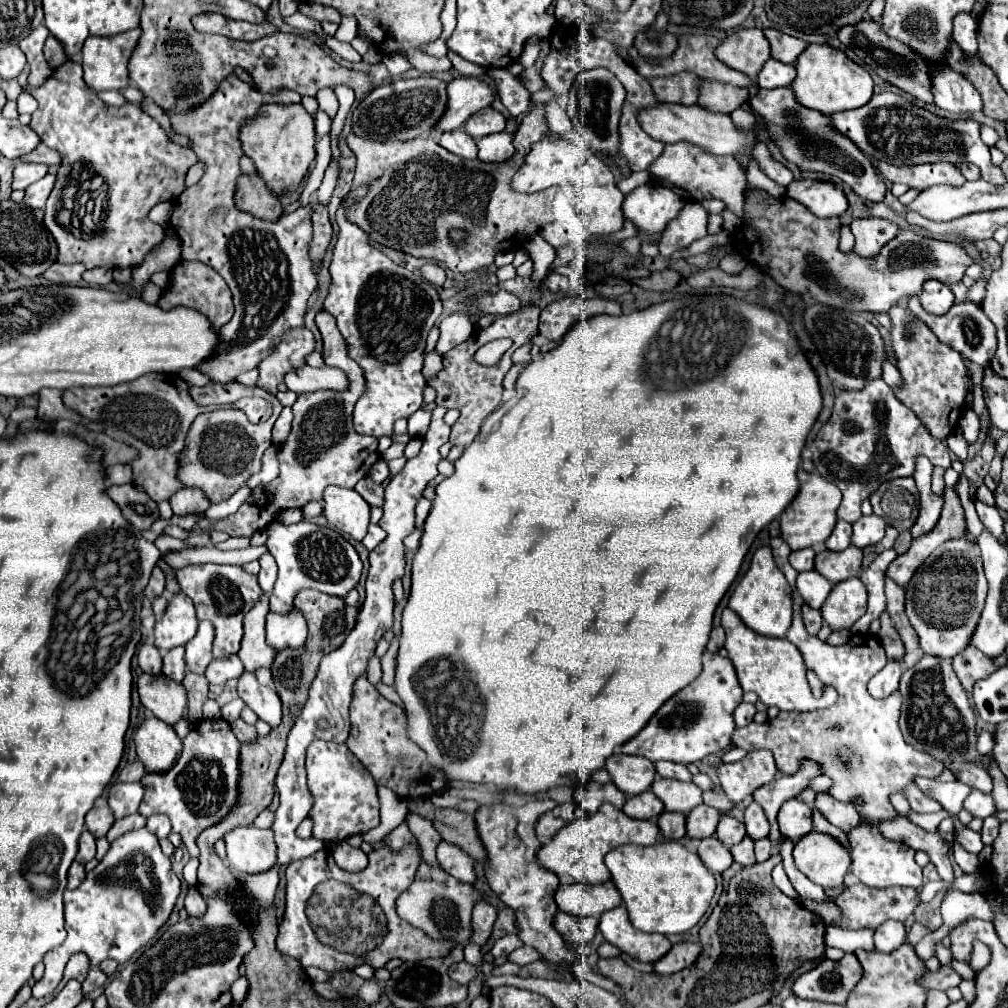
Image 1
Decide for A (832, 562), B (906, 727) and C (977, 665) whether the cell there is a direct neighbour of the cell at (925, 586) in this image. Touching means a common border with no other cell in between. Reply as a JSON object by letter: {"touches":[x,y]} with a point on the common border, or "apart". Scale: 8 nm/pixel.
{"A":"apart","B":{"touches":[938,657]},"C":{"touches":[960,652]}}

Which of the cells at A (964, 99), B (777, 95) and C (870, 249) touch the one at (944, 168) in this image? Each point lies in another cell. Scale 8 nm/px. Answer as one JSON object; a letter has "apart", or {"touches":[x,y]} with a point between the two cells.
{"A":"apart","B":{"touches":[880,172]},"C":"apart"}

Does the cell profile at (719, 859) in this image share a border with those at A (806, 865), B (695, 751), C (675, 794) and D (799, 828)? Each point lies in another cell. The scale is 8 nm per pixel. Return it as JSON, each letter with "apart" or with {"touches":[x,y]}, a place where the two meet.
{"A":"apart","B":"apart","C":"apart","D":"apart"}

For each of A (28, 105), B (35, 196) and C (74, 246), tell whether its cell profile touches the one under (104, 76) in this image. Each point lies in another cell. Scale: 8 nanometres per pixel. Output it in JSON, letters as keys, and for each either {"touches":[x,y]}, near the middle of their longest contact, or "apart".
{"A":"apart","B":"apart","C":{"touches":[83,77]}}

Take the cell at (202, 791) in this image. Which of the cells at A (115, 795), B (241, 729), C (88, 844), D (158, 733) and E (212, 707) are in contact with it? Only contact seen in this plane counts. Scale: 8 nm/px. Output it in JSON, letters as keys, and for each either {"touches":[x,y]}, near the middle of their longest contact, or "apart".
{"A":{"touches":[143,794]},"B":{"touches":[234,734]},"C":"apart","D":{"touches":[172,764]},"E":{"touches":[211,719]}}

